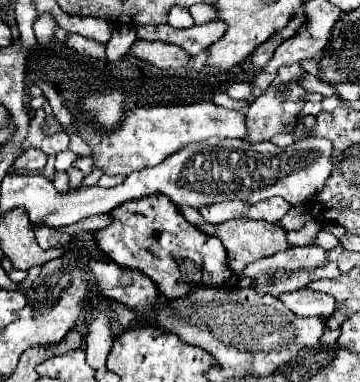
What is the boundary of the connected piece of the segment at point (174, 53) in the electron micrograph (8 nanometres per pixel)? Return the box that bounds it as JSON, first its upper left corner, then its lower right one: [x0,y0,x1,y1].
[127,40,189,70]

